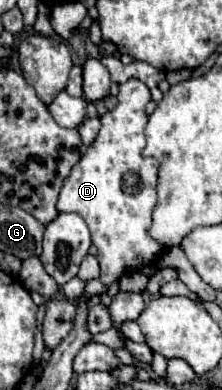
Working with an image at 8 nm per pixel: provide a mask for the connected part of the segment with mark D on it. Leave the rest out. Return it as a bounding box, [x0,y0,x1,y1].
[57,79,163,287]

